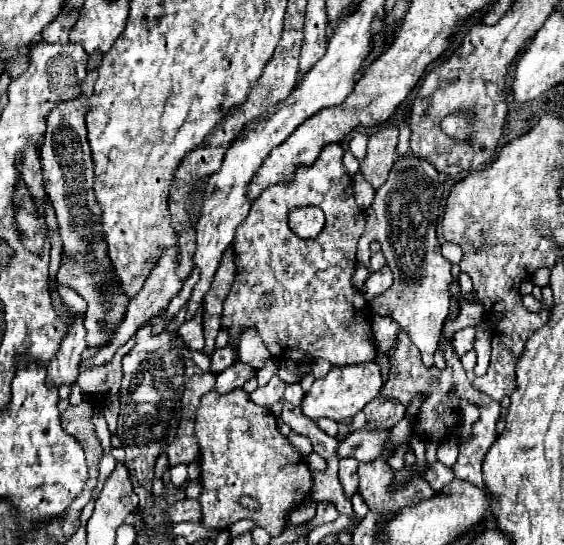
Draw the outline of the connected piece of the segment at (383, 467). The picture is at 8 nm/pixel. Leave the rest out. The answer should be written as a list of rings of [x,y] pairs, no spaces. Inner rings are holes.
[[[368,461],[358,465],[358,477],[360,477],[360,495],[368,503],[372,511],[378,513],[390,513],[400,511],[406,505],[412,505],[420,499],[432,497],[434,491],[428,487],[428,483],[422,477],[414,477],[404,489],[390,493],[390,481],[392,481],[392,467],[386,461]]]

